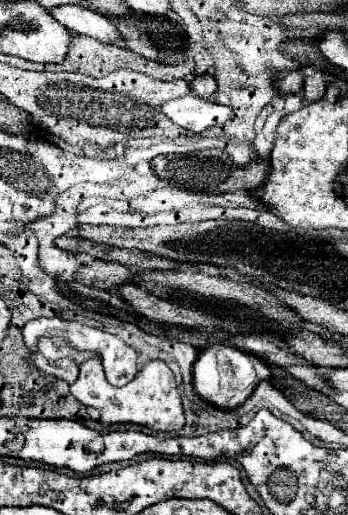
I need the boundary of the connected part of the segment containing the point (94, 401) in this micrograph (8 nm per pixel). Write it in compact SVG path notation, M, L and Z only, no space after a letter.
M90 358L80 366L80 376L74 382L74 396L92 408L100 410L100 422L104 426L110 424L140 424L152 430L162 432L178 432L184 428L184 410L178 386L174 382L172 370L162 360L152 360L146 364L132 382L124 388L106 386L106 376L102 370L102 362L98 358Z

